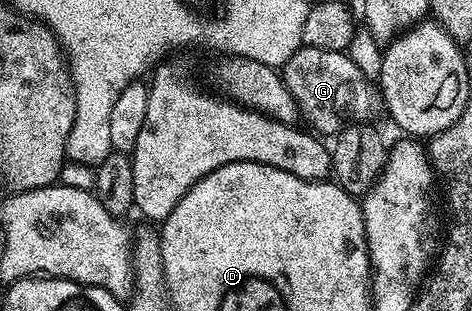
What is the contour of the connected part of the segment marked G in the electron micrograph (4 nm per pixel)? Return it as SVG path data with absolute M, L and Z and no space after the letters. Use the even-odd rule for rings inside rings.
M304 46L293 53L291 60L285 62L283 77L291 96L295 96L295 100L299 104L302 119L306 123L309 121L314 126L312 129L318 135L336 136L341 133L343 124L365 124L369 122L367 120L369 113L373 110L375 90L374 87L373 90L369 87L372 86L370 79L363 76L363 72L357 67L355 60L349 57L348 53L340 50L320 50L314 46Z

